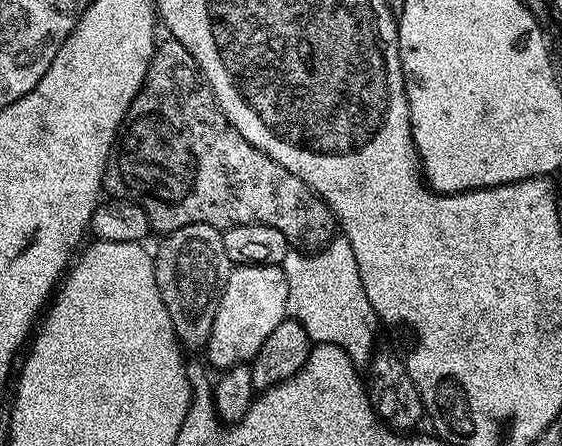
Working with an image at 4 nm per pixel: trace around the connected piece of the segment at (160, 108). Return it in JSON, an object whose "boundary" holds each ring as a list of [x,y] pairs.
{"boundary":[[[172,37],[166,41],[156,45],[143,87],[129,104],[115,135],[115,145],[107,156],[104,191],[112,199],[132,202],[142,208],[152,231],[159,236],[172,234],[189,224],[209,224],[222,232],[237,224],[256,222],[277,228],[294,249],[304,252],[323,249],[336,237],[335,213],[300,178],[293,176],[289,168],[281,168],[277,160],[253,148],[231,126],[189,48]]]}

